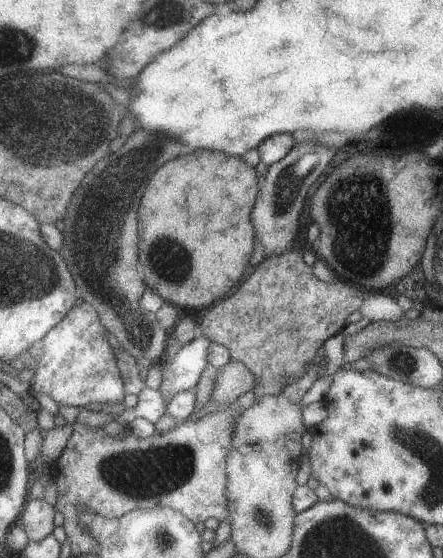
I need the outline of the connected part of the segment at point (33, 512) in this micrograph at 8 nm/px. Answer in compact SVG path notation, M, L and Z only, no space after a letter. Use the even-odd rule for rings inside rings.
M29 499L28 506L21 517L20 523L28 532L32 541L44 540L56 530L56 512L50 502L44 499Z

